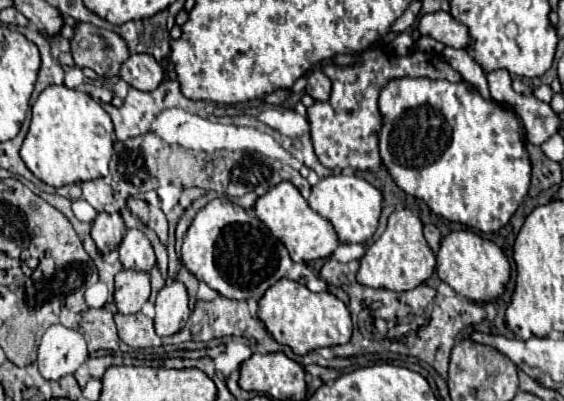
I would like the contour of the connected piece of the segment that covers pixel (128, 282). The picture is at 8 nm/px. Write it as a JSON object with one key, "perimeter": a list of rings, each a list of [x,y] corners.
{"perimeter":[[[122,270],[116,274],[116,290],[114,302],[118,312],[134,314],[140,312],[142,306],[150,298],[150,274],[136,270]]]}

